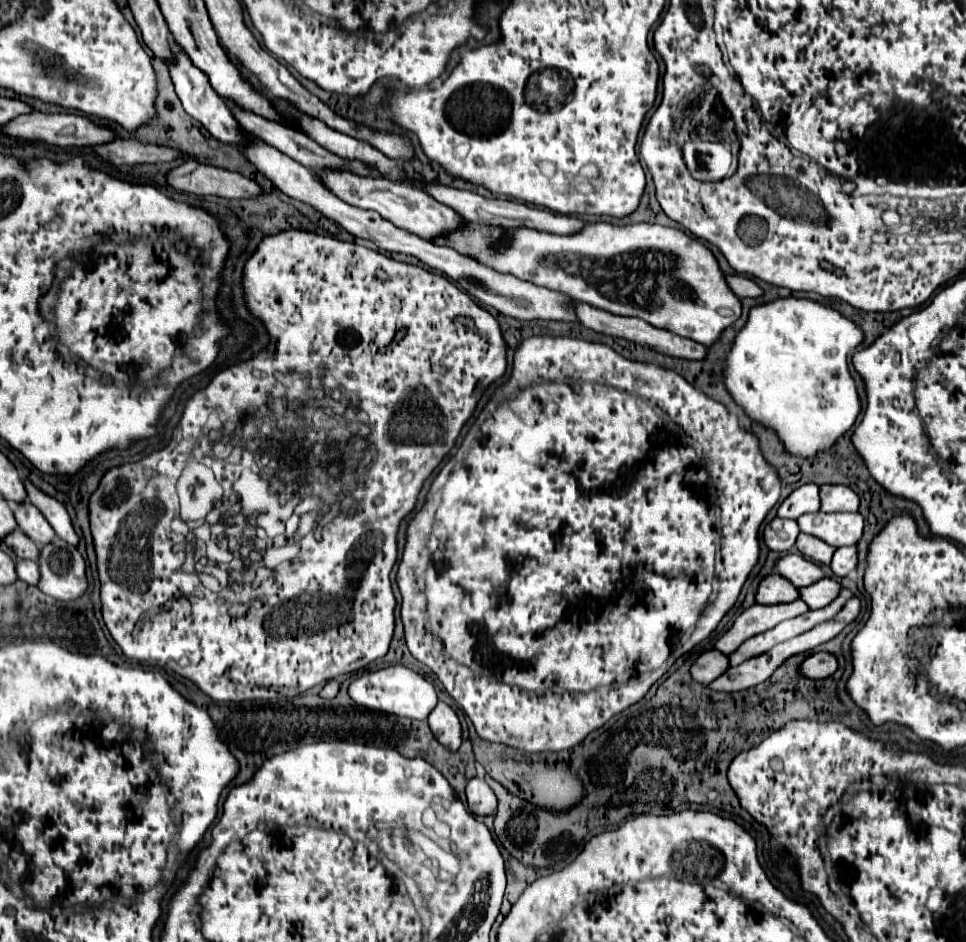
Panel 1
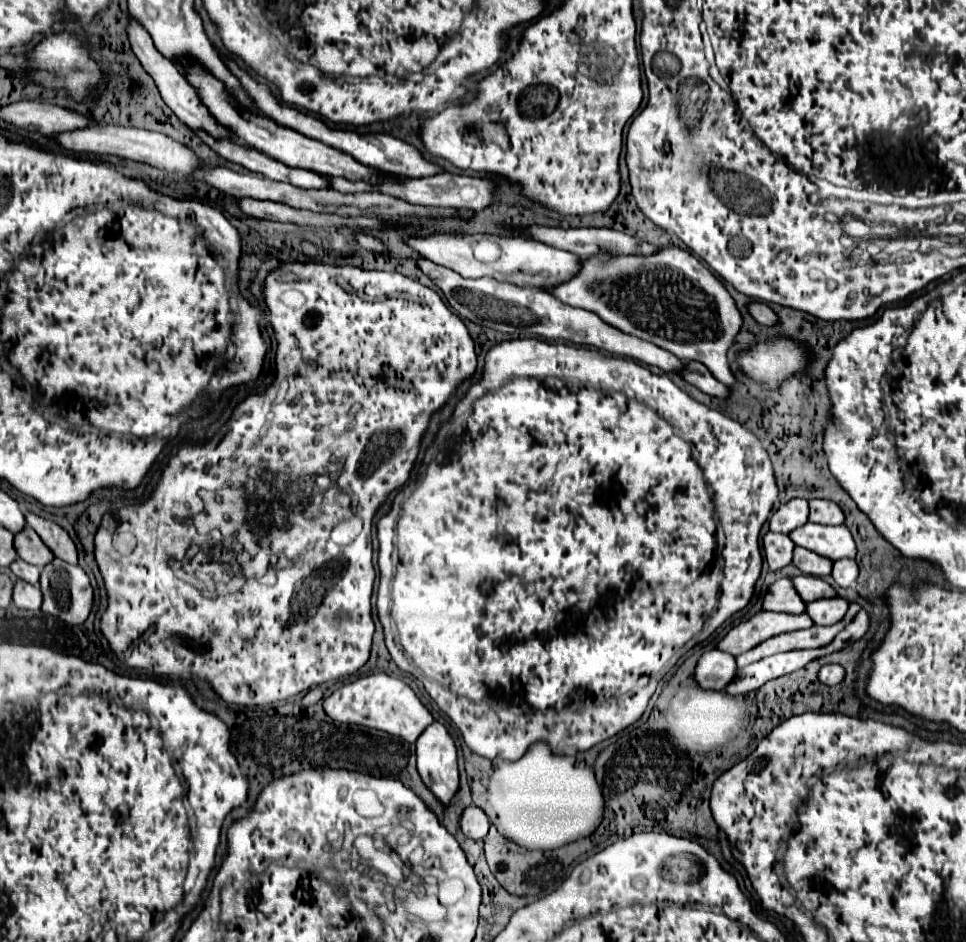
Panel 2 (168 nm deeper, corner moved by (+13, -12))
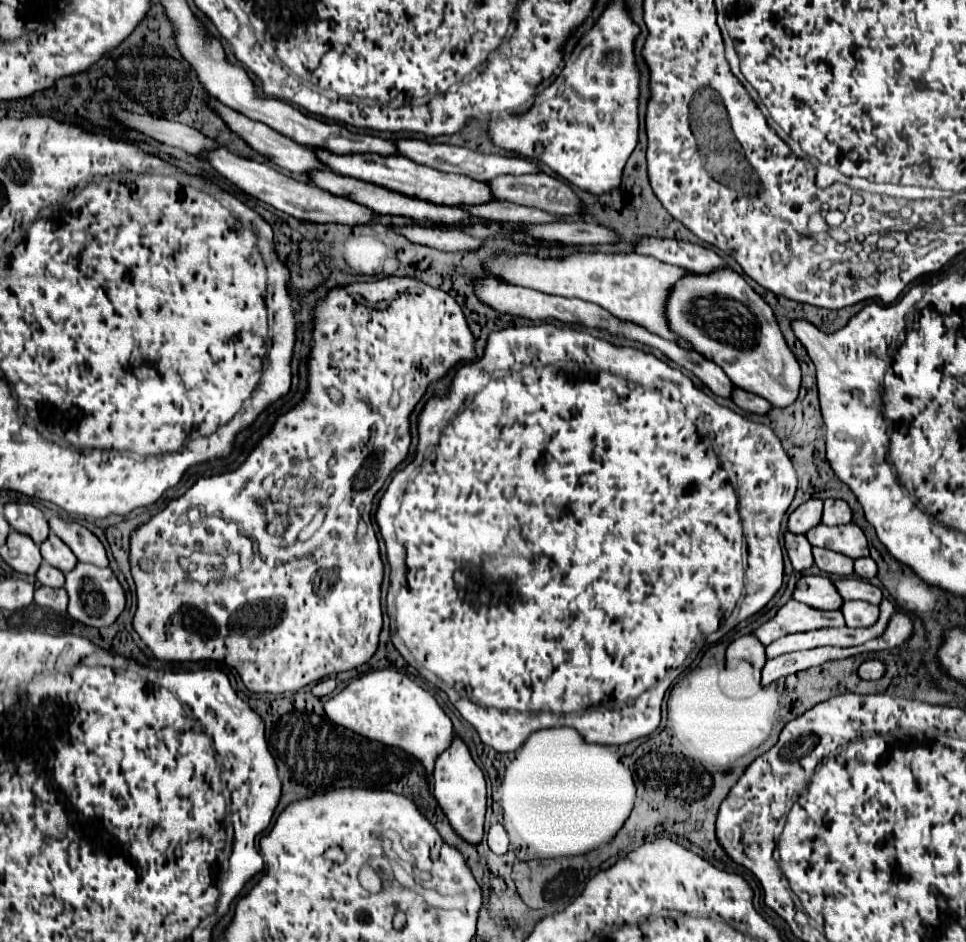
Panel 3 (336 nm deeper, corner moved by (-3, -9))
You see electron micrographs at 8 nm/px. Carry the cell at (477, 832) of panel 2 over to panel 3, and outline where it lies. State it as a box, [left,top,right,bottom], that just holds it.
[488,823,508,855]

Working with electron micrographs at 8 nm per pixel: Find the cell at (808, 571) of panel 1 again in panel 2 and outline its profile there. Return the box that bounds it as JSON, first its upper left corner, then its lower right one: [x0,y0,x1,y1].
[792,576,836,602]

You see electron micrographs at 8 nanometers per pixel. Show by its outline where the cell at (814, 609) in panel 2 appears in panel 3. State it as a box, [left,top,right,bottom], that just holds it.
[842,601,880,627]

